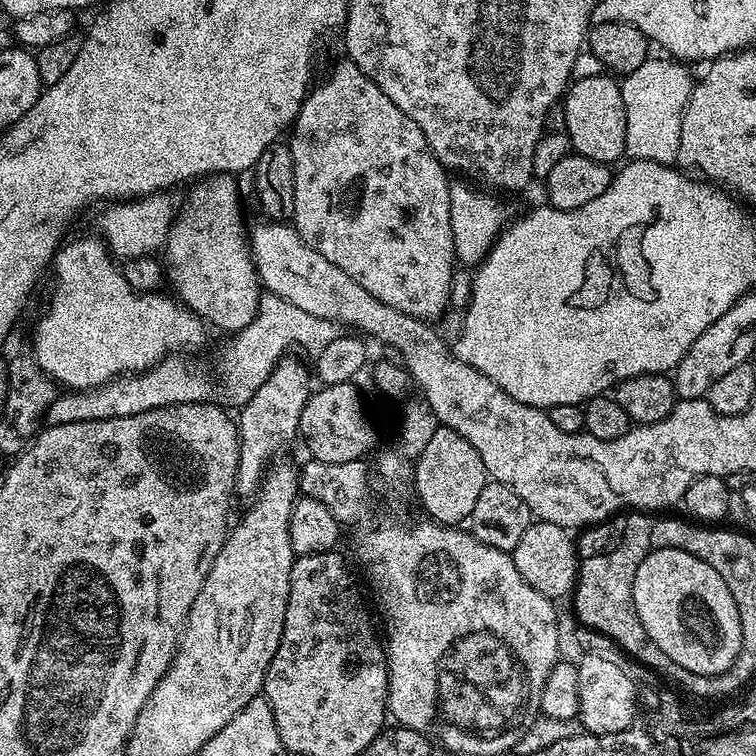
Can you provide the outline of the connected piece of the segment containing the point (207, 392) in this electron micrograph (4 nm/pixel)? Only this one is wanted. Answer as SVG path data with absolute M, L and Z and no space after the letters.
M265 291L259 298L258 310L250 325L240 332L233 333L220 348L214 358L212 369L200 369L190 362L180 352L171 353L165 356L154 367L145 372L129 374L109 380L102 387L79 389L73 392L66 392L57 395L55 402L45 412L45 423L47 425L65 425L67 423L86 421L109 421L110 418L130 417L133 414L142 414L147 410L165 408L178 404L214 404L225 410L239 410L246 402L257 393L258 387L266 382L266 378L273 372L276 361L281 356L287 355L292 348L306 350L309 354L321 352L338 335L337 325L329 320L316 318L312 314L286 302L273 292Z

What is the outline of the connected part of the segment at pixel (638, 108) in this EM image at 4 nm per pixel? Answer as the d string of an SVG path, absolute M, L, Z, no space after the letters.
M650 58L619 81L622 102L626 106L625 153L633 160L676 164L678 142L682 138L682 114L692 93L694 76L675 58Z

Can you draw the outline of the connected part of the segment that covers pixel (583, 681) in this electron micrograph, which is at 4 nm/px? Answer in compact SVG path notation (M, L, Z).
M586 653L579 657L580 714L585 733L601 736L618 734L633 727L638 716L638 684L631 680L631 671L606 653Z

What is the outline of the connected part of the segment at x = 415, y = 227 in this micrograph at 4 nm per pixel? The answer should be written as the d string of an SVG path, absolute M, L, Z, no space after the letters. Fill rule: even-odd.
M341 58L332 68L332 73L309 91L304 97L304 104L300 107L300 112L296 115L296 122L290 129L290 137L287 146L294 158L294 214L292 220L298 235L326 262L334 262L358 286L363 286L365 290L370 290L378 302L386 302L386 306L394 306L394 310L402 310L402 314L410 314L414 318L425 322L436 322L436 319L450 308L451 284L454 273L454 242L452 241L452 227L450 226L450 176L449 173L440 165L438 158L428 148L426 134L418 130L418 122L414 118L406 118L382 90L358 66L353 60Z

